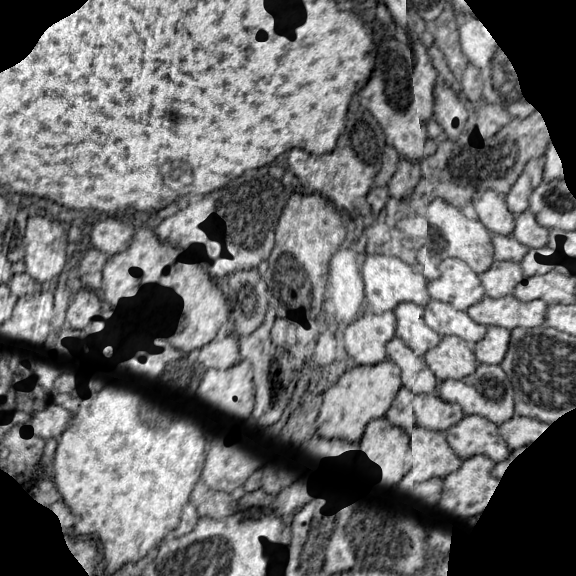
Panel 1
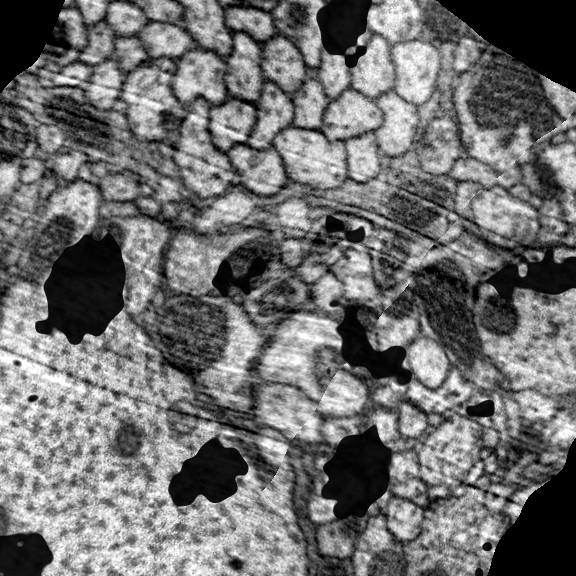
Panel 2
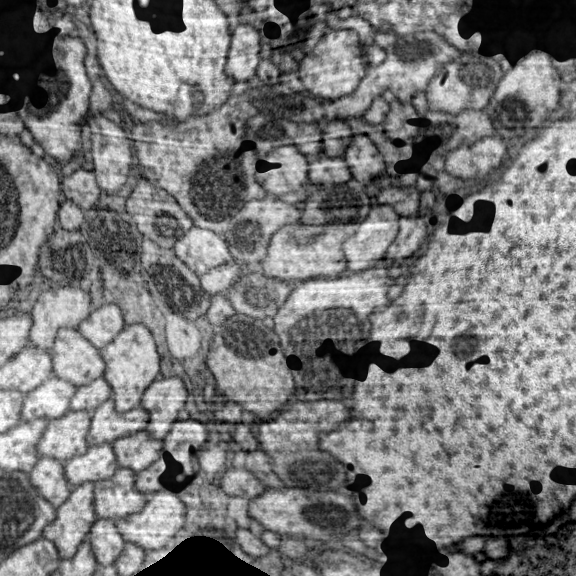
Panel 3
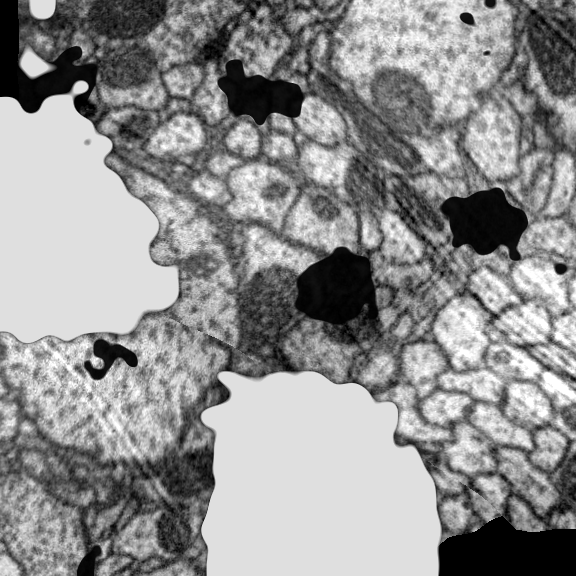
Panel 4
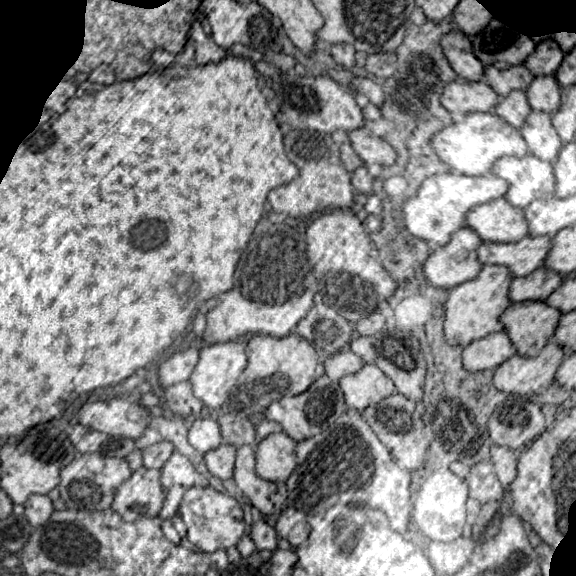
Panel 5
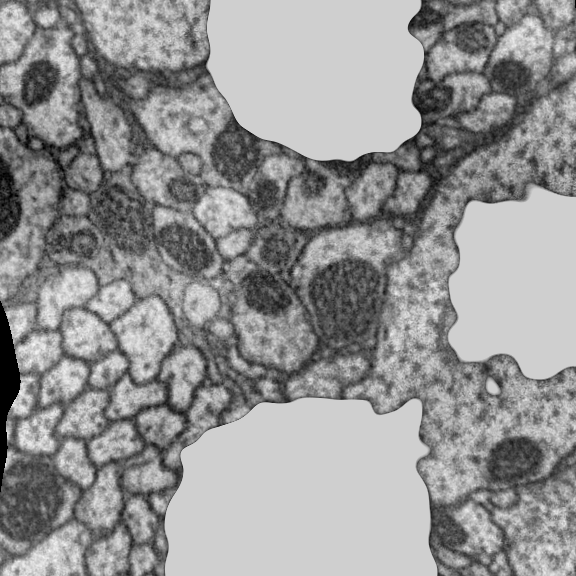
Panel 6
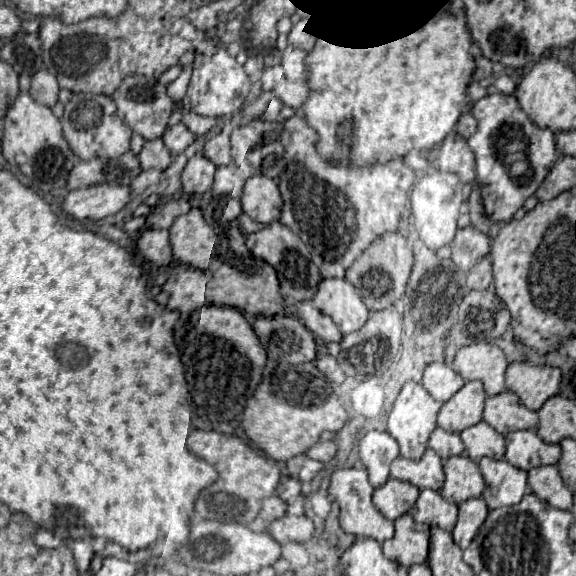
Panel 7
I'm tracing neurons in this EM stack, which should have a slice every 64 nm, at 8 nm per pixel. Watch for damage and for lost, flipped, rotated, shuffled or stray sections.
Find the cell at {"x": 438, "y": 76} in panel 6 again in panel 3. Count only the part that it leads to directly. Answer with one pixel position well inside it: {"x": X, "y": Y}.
{"x": 468, "y": 84}

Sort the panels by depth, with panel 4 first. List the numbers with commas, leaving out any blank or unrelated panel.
4, 1, 2, 5, 7, 3, 6

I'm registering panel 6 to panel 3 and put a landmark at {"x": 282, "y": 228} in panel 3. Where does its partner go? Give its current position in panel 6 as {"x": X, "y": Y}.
{"x": 295, "y": 178}

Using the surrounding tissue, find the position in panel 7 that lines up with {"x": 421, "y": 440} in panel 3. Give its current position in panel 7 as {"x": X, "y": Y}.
{"x": 133, "y": 443}

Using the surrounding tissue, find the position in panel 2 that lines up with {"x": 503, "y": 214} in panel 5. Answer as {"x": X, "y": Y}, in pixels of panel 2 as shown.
{"x": 224, "y": 108}

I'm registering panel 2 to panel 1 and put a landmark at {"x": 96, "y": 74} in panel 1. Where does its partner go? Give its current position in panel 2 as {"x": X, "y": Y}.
{"x": 121, "y": 542}

